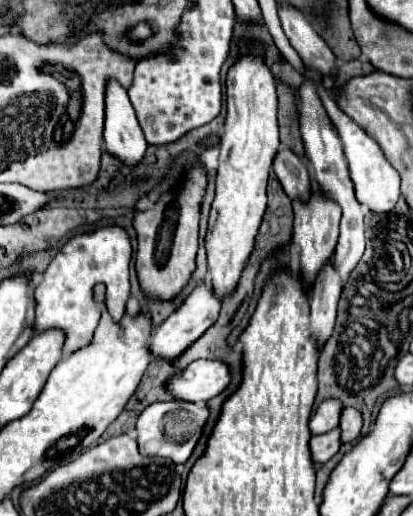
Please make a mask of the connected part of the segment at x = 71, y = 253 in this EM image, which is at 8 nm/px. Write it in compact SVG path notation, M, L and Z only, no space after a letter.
M101 226L101 228L95 228L95 230L89 230L89 232L79 232L79 234L75 234L73 238L69 238L67 242L65 242L65 246L61 246L59 248L59 254L51 260L51 264L47 266L47 270L45 270L45 274L43 274L43 282L35 288L35 300L37 300L37 318L35 318L35 330L47 330L47 328L63 328L65 330L65 334L67 334L67 338L65 338L65 354L71 354L71 352L75 352L75 350L79 350L79 348L83 348L83 346L87 346L89 342L91 342L91 338L93 338L93 332L95 332L95 328L97 328L97 324L99 324L99 318L101 318L101 308L97 308L97 302L93 300L93 288L95 288L95 284L105 284L107 286L107 290L105 290L105 308L107 308L107 312L115 318L115 320L119 320L121 316L123 316L123 310L125 310L125 304L127 304L127 298L129 298L129 262L131 262L131 256L133 256L133 246L131 246L131 238L129 238L129 234L127 234L127 230L123 228L123 226Z

